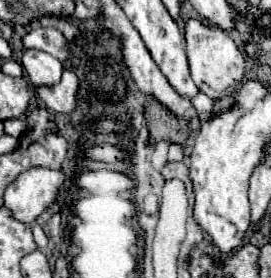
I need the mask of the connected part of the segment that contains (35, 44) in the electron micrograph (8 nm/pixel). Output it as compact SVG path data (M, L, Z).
M35 28L29 34L25 34L23 44L27 48L35 48L35 50L43 50L49 52L51 56L59 58L61 62L69 58L69 42L67 38L55 30L55 28Z

